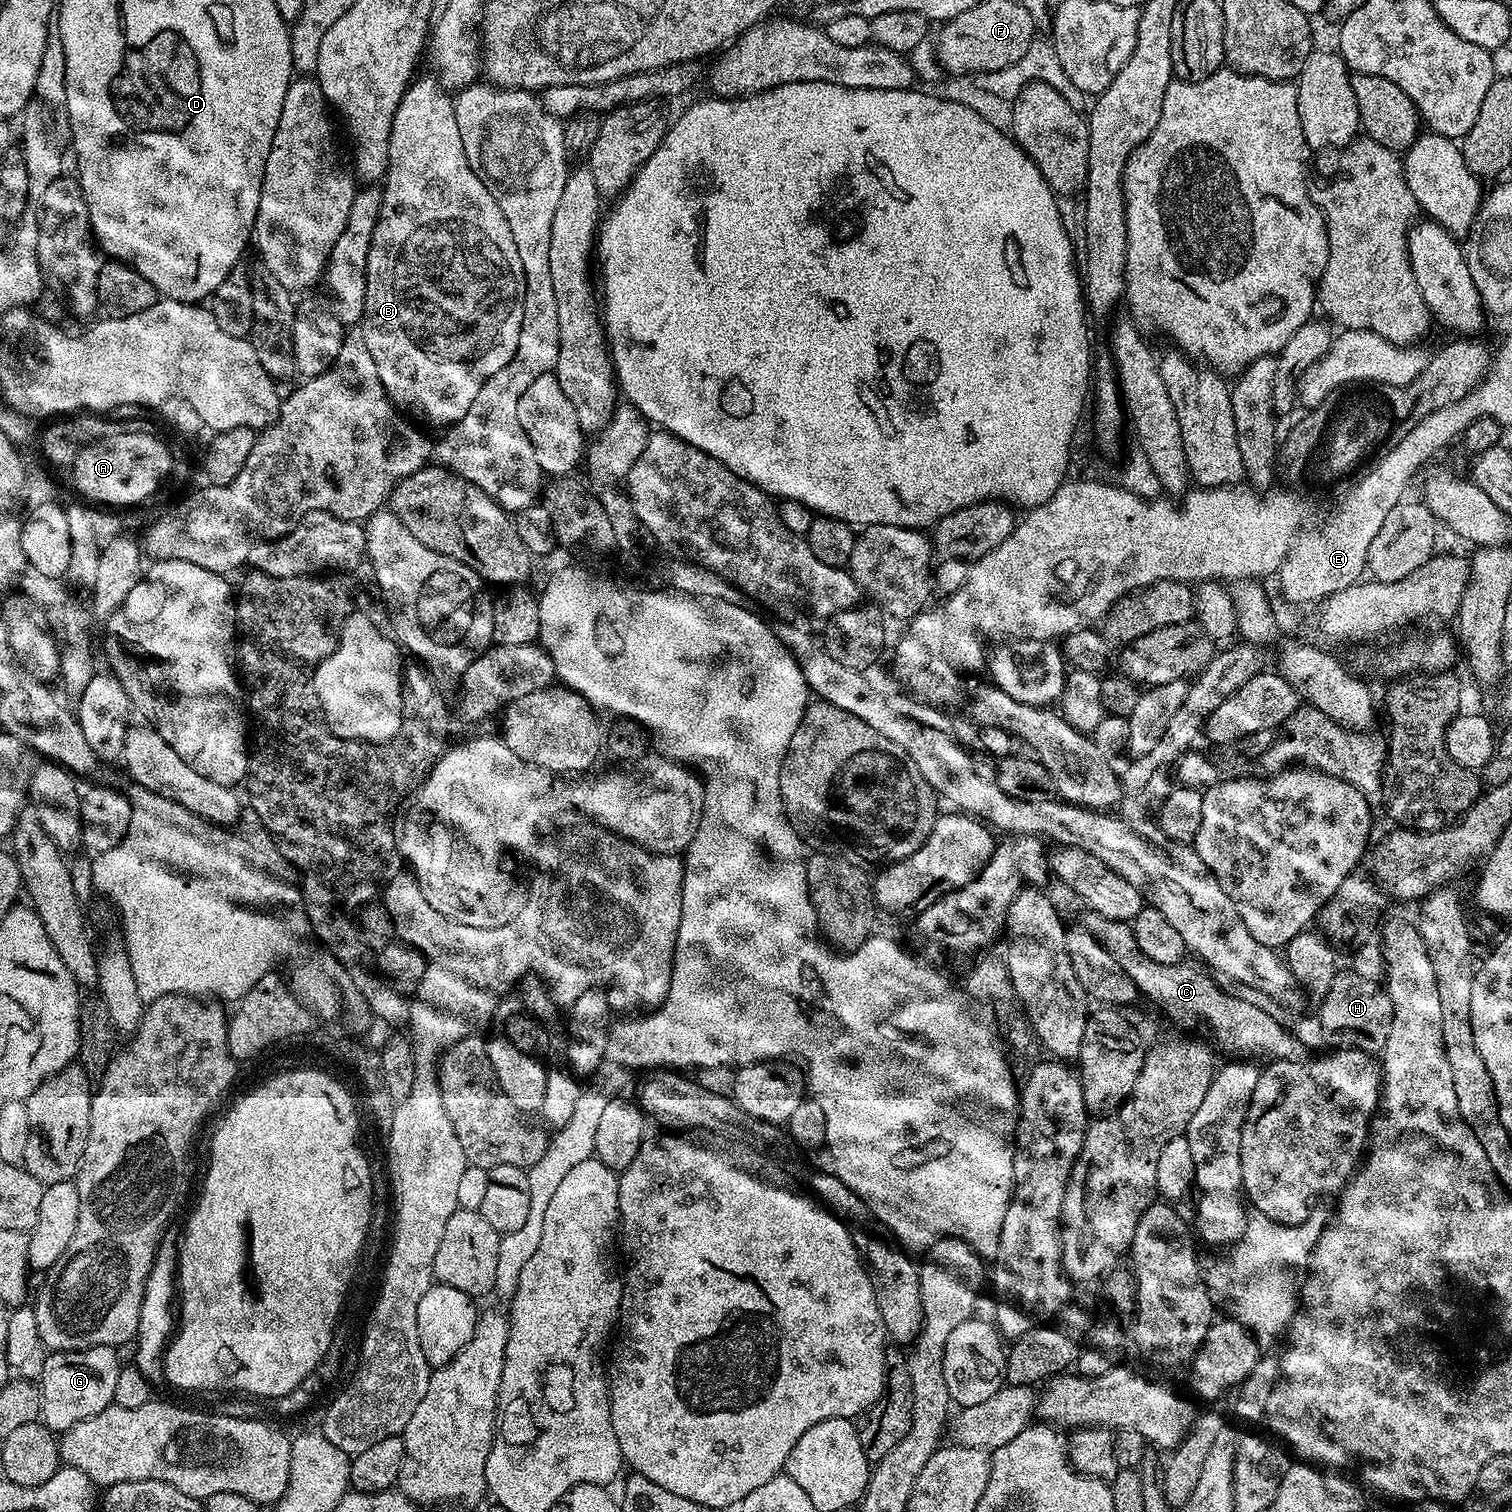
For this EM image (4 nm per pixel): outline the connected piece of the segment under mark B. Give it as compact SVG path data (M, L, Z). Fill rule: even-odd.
M435 75L424 76L421 80L420 77L413 79L402 102L398 104L394 126L390 132L388 171L382 188L380 217L370 244L366 274L366 306L362 321L366 344L378 366L378 378L382 378L382 386L397 408L413 417L421 416L432 424L451 426L460 421L466 410L470 410L478 390L482 390L484 383L494 378L494 374L498 374L498 370L502 370L502 366L506 366L506 362L514 358L514 350L518 350L518 334L522 330L522 302L526 298L526 278L522 274L522 258L518 258L518 246L514 246L514 234L510 234L510 225L506 223L506 214L498 210L494 194L490 194L482 178L474 174L462 146L462 134L458 130L453 97L444 91Z

